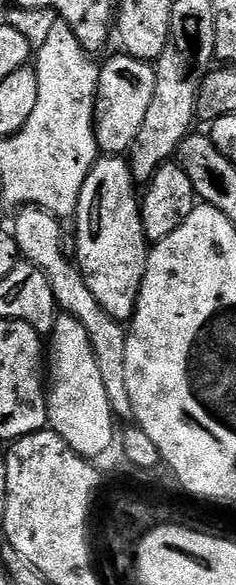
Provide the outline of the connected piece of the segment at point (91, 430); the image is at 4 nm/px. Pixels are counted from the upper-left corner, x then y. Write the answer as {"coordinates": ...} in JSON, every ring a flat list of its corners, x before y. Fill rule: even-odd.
{"coordinates":[[66,313,58,314,53,321,53,329,47,335,47,390,45,393,45,404,49,414,49,427,75,453,79,453,85,459,96,460,96,455,101,455,109,446,114,446,115,431,113,435,113,423,115,416,112,411,111,402,107,399,107,390,104,388,103,375,99,371,99,362,92,349,91,340,86,329,80,321]]}

